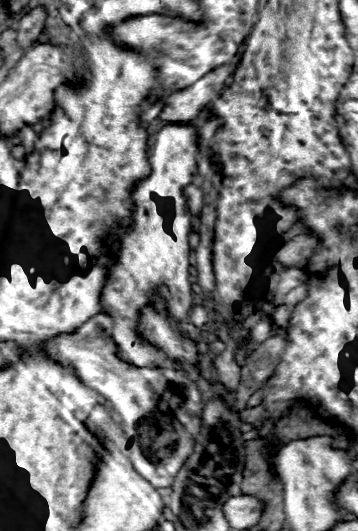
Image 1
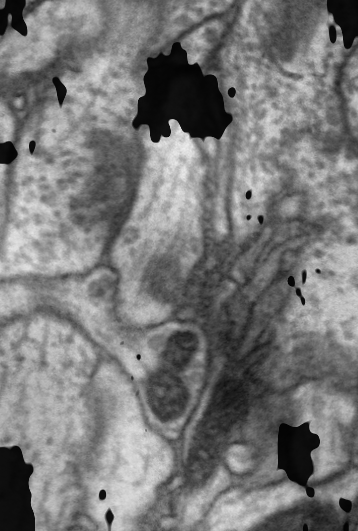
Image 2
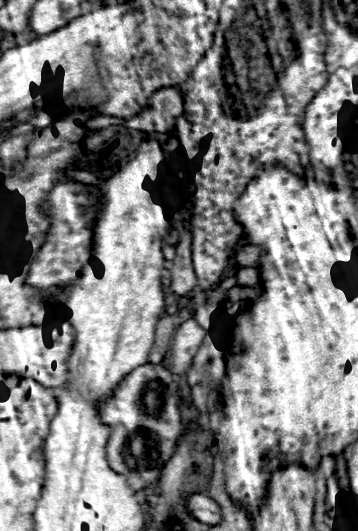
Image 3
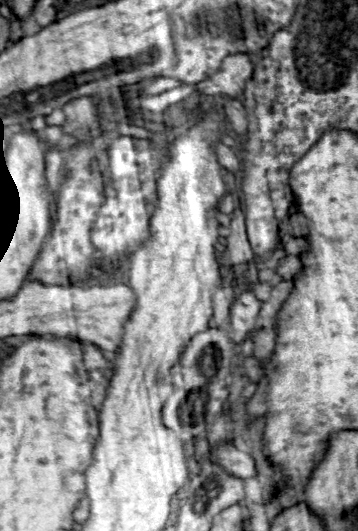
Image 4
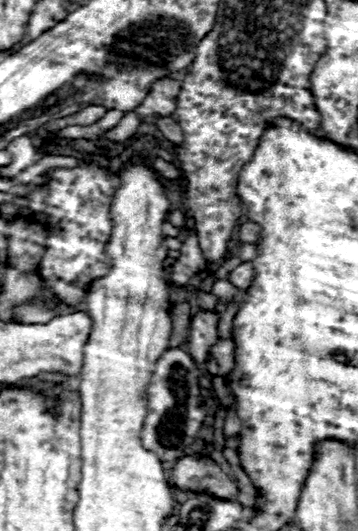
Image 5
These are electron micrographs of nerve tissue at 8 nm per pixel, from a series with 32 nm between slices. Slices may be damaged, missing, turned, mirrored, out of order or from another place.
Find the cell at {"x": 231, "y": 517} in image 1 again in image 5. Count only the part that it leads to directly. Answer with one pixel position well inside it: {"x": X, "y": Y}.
{"x": 189, "y": 474}

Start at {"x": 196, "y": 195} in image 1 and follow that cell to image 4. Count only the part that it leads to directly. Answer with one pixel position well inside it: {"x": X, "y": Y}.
{"x": 228, "y": 159}

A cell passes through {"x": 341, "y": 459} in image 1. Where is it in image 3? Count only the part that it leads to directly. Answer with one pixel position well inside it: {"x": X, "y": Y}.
{"x": 285, "y": 518}

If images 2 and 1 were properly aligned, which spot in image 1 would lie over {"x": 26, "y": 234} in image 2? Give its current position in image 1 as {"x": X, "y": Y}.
{"x": 22, "y": 293}

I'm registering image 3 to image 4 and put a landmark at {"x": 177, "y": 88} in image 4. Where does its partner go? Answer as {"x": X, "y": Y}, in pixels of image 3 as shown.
{"x": 110, "y": 125}

